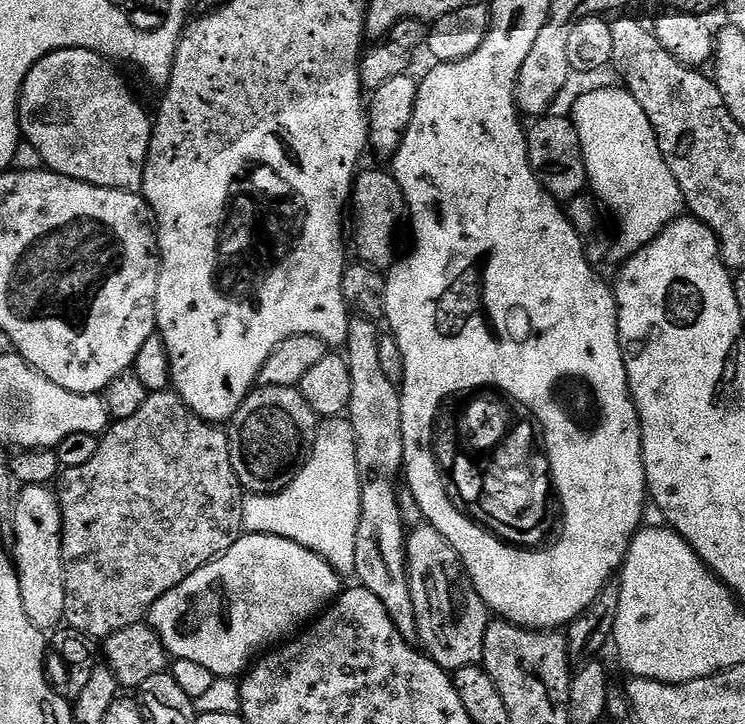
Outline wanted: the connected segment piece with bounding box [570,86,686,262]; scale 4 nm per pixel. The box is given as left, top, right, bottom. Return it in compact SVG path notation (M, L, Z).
M623 87L596 88L593 92L582 93L572 104L570 119L578 130L591 191L599 197L603 207L611 213L614 220L616 215L615 223L618 225L618 231L614 236L611 259L616 262L629 260L685 211L682 190L678 182L674 182L674 174L670 174L670 166L666 166L662 150L658 150L656 135L650 126L647 112L642 110L642 106L638 106L636 99Z

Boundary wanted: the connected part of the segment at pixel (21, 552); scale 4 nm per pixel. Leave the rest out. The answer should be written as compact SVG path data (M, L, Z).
M48 486L21 487L14 496L10 527L16 535L14 563L22 586L22 606L26 610L26 618L30 618L41 632L51 633L61 627L66 610L62 514L55 491Z

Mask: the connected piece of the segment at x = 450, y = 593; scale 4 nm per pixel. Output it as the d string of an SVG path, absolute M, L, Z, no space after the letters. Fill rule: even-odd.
M424 522L416 527L420 526L421 528L411 529L408 532L408 581L410 594L414 598L414 614L418 618L416 634L426 655L439 668L451 674L462 670L462 666L474 666L483 661L484 639L486 626L490 623L490 613L482 602L478 590L472 584L454 546L450 546L450 542L442 538L442 534L431 524Z

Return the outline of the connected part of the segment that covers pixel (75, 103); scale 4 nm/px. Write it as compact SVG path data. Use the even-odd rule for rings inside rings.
M67 48L46 54L46 58L39 60L30 70L30 74L26 74L26 82L20 91L20 130L26 144L29 144L48 163L45 165L51 171L94 186L121 188L124 192L140 192L144 186L144 167L148 161L148 151L152 141L153 121L150 119L150 112L148 116L147 110L136 101L135 94L128 89L127 82L116 73L115 67L117 68L117 65L111 59L101 56L99 52L91 52L85 48Z

